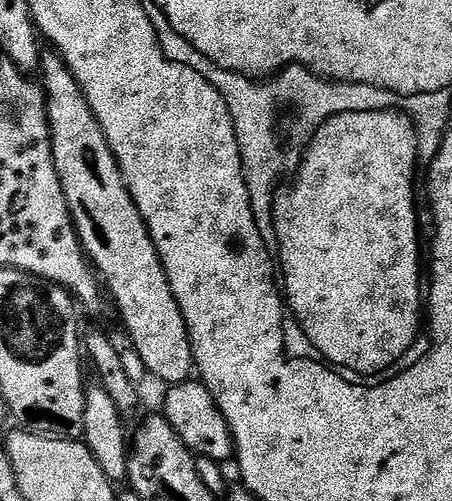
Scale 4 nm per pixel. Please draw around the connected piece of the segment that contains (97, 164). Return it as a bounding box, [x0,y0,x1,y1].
[39,49,195,387]

